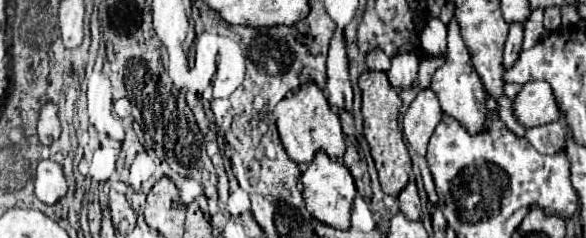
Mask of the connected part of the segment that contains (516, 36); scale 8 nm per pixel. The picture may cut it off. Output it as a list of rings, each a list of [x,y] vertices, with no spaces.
[[[518,22],[510,24],[510,32],[508,32],[508,38],[504,44],[504,68],[510,68],[516,62],[516,56],[522,50],[522,32],[524,32],[522,24],[518,24]]]

